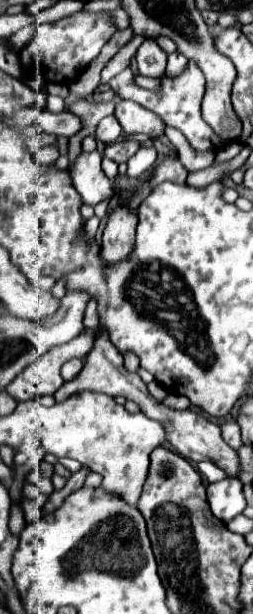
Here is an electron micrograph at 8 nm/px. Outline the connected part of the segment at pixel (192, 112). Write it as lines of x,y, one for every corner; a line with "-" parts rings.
194,61
188,63
188,67
184,69
182,75
174,77
174,79
168,79
168,77
162,77
162,89
160,91
148,91
148,89
142,89
134,83
134,73
130,67
126,67
122,73
118,73
114,79
110,79
110,89
114,91
114,97
116,99
132,99
140,105
144,105
146,109
152,109
158,117
162,117
162,121
178,131
184,133
184,137
188,139
188,143
198,149
198,151
216,151
224,145
221,137
216,137
210,127
202,121
202,115
200,115
200,105
202,105
202,97
204,97
204,75
202,71
198,69
198,65

